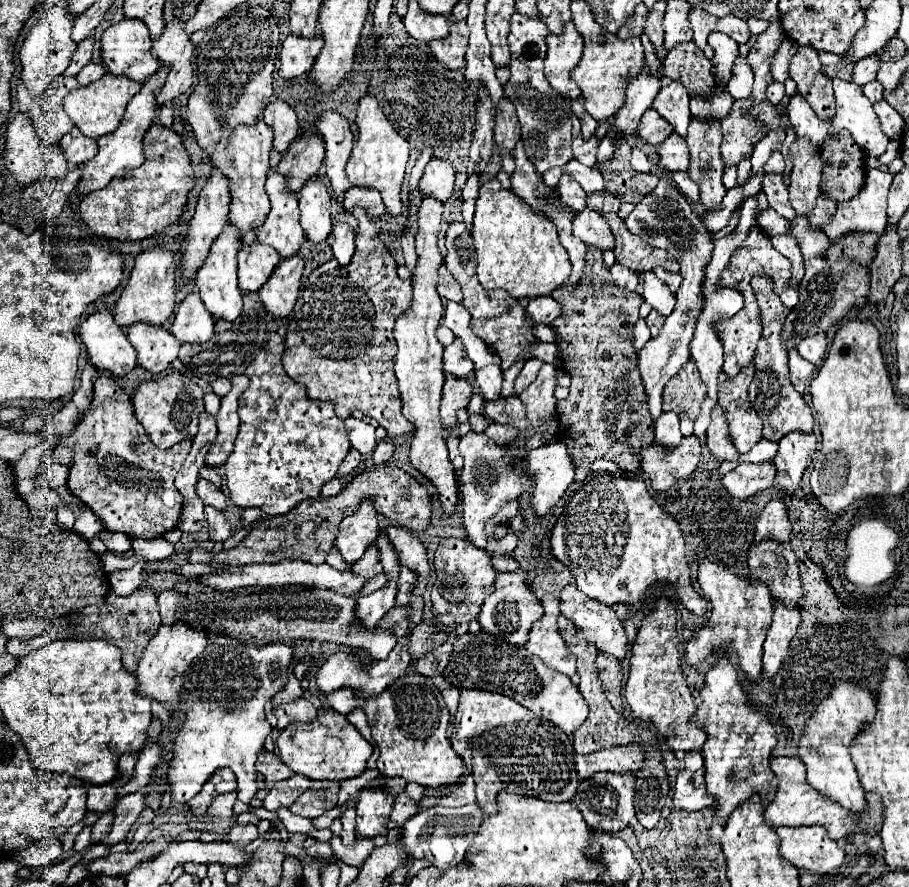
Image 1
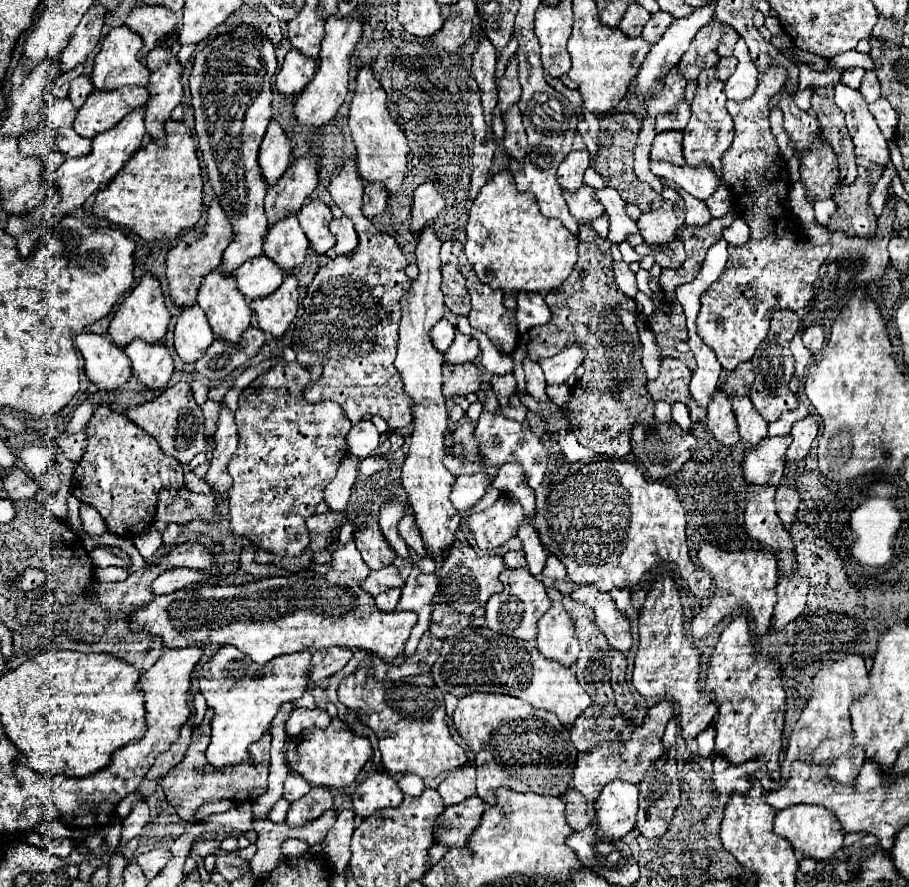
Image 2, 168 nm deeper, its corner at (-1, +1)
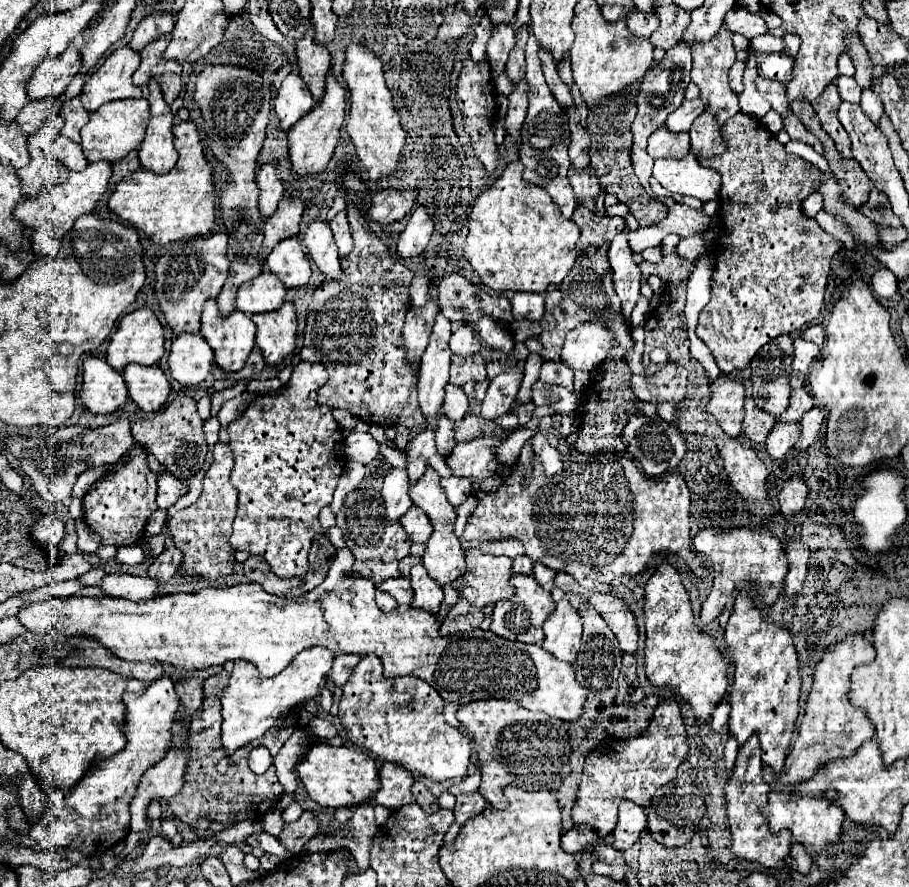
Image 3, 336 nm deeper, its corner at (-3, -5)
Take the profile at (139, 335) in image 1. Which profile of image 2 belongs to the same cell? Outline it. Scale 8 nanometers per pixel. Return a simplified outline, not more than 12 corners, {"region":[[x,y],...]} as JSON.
{"region":[[135,339],[125,347],[147,389],[165,389],[173,359],[165,345]]}

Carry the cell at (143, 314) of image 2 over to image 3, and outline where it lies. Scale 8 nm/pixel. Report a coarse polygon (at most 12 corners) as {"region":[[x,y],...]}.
{"region":[[145,305],[127,313],[109,339],[107,361],[155,365],[165,329]]}

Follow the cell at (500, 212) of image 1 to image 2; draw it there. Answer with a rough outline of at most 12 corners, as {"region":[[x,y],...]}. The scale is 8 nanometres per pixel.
{"region":[[509,169],[475,197],[465,255],[493,289],[549,293],[577,241]]}

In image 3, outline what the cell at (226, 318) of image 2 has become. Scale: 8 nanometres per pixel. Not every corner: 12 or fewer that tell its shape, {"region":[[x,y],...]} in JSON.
{"region":[[203,307],[201,335],[225,371],[243,369],[255,323],[237,309]]}

